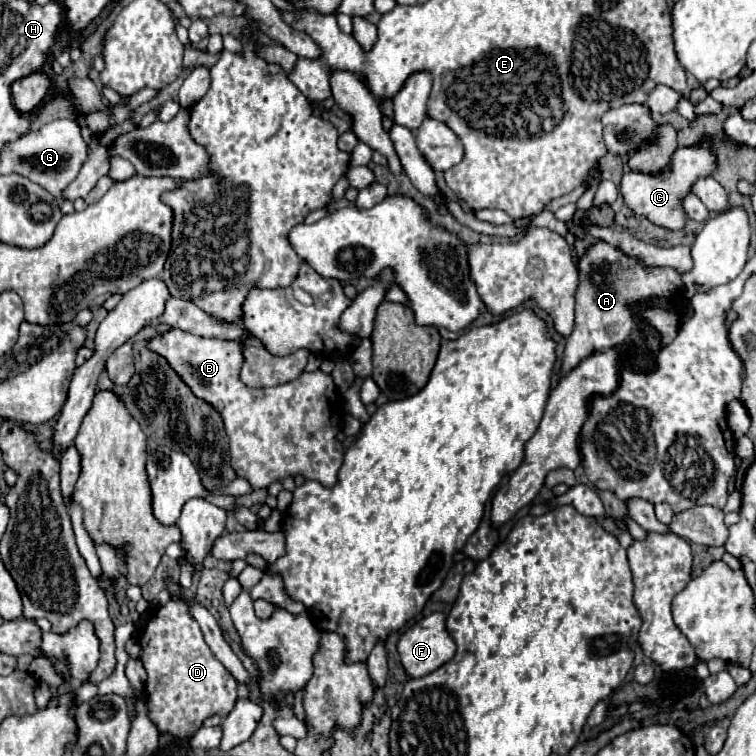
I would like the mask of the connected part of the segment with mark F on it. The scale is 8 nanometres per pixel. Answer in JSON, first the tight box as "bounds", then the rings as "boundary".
{"bounds":[399,613,455,677],"boundary":[[[431,613],[399,639],[399,657],[409,677],[423,677],[455,655],[455,641],[447,633],[445,615]]]}

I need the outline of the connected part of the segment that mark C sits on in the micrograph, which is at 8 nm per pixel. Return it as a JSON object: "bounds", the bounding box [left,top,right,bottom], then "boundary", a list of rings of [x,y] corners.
{"bounds":[621,143,715,229],"boundary":[[[709,143],[687,149],[677,149],[671,157],[671,163],[665,173],[659,175],[643,175],[629,171],[623,175],[621,181],[621,193],[629,209],[633,209],[637,215],[647,217],[651,223],[665,227],[665,229],[681,229],[685,225],[685,211],[683,211],[683,197],[691,191],[691,185],[697,177],[711,175],[711,169],[715,169],[715,157],[709,149]]]}

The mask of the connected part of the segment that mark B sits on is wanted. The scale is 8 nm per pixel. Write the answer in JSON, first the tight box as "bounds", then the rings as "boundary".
{"bounds":[149,329,343,491],"boundary":[[[173,329],[151,339],[149,349],[163,355],[191,391],[221,413],[229,437],[231,465],[237,477],[245,479],[253,491],[267,489],[273,481],[299,473],[325,487],[337,483],[343,447],[335,437],[343,417],[343,401],[331,375],[323,371],[301,373],[295,381],[253,389],[239,379],[243,355],[237,341],[205,339]]]}

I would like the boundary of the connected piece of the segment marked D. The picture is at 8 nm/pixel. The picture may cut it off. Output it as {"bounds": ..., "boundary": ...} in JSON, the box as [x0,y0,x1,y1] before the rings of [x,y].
{"bounds":[139,601,237,739],"boundary":[[[169,601],[165,607],[161,607],[155,613],[155,617],[147,623],[147,627],[139,639],[139,647],[141,647],[139,659],[147,671],[147,683],[145,683],[147,711],[149,711],[151,721],[155,721],[155,727],[159,729],[159,733],[171,733],[179,739],[191,739],[207,717],[213,717],[213,715],[225,717],[235,707],[237,681],[215,659],[215,655],[203,641],[203,633],[197,625],[197,621],[189,615],[187,605],[183,601]]]}

